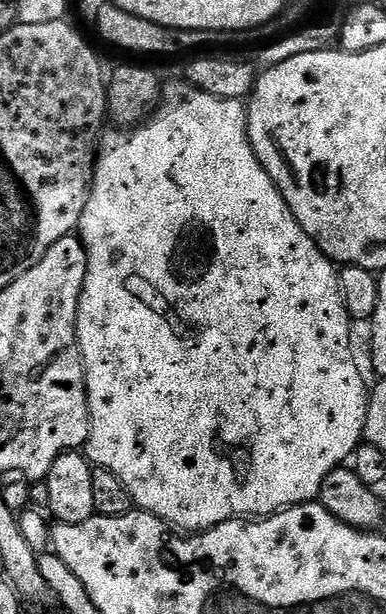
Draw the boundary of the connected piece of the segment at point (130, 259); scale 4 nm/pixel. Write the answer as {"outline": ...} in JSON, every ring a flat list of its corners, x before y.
{"outline":[[181,84,181,85,182,85,182,86,170,86,170,87,168,87,168,88,167,88,167,90,166,90,166,87,165,87,165,90,164,90,164,93,163,93,163,94,162,94,162,95,161,95,161,98,160,98,160,105,159,105,159,107,158,107,158,109,157,109,157,110,155,110,155,111,154,111,154,113,153,113,153,114,151,114,151,115,150,115,150,117,149,117,149,118,147,118,147,119,146,119,146,121,145,121,145,122,143,122,143,123,141,123,141,124,139,124,139,125,137,125,137,126,135,126,135,127,133,127,133,129,131,129,131,130,130,130,130,131,129,131,129,132,118,132,118,133,122,133,122,134,110,134,110,133,107,133,107,134,106,134,106,135,105,135,105,137,103,137,103,138,102,138,102,139,101,139,101,142,100,142,100,149,99,149,99,151,98,151,98,153,97,153,97,155,96,155,96,161,95,161,95,164,94,164,94,183,93,183,93,184,92,184,92,188,91,188,91,189,90,189,90,195,89,195,89,196,88,196,88,204,87,204,87,205,86,205,86,207,85,207,85,208,84,208,84,216,83,216,83,217,82,217,82,219,81,219,81,220,80,220,80,224,79,224,79,225,78,225,78,230,79,230,79,231,80,231,80,237,81,237,81,239,82,239,82,243,83,243,83,244,84,244,84,248,85,248,85,249,86,249,86,251,87,251,87,252,88,252,88,276,87,276,87,277,86,277,86,279,85,279,85,280,84,280,84,288,83,288,83,289,82,289,82,295,81,295,81,296,80,296,80,304,79,304,79,305,78,305,78,343,79,343,79,344,80,344,80,348,81,348,81,349,82,349,82,362,83,362,83,363,84,363,84,364,85,364,85,366,86,366,86,395,87,395,87,396,88,396,88,404,89,404,89,405,90,405,90,435,89,435,89,436,88,436,88,440,87,440,87,441,86,441,86,445,85,445,85,447,84,447,84,453,85,453,85,455,86,455,86,457,87,457,87,458,89,458,89,459,90,459,90,461,91,461,91,463,93,463,93,465,94,465,94,466,99,466,99,467,100,467,100,468,104,468,104,469,105,469,105,470,111,470,111,471,112,471,112,472,113,472,113,473,114,473,114,474,115,474,115,475,116,475,116,476,120,476,120,480,121,480,121,481,122,481,122,482,123,482,123,483,124,483,124,485,125,485,125,486,126,486,126,487,127,487,127,488,128,488,128,492,129,492,129,493,130,493,130,495,132,495,132,497,134,497,134,504,135,504,135,507,138,507,138,508,141,508,141,509,142,509,142,510,143,510,143,511,145,511,145,513,147,513,147,514,155,514,155,516,157,516,157,517,158,517,158,518,162,518,162,519,164,519,164,521,165,521,165,522,166,522,166,523,167,523,167,524,169,524,169,525,170,525,170,526,171,526,171,527,174,527,174,528,177,528,177,529,178,529,178,530,179,530,179,531,182,531,182,532,201,532,201,531,203,531,203,530,211,530,211,528,213,528,213,526,215,526,215,525,216,525,216,524,220,524,220,523,221,523,221,522,227,522,227,520,229,520,229,518,233,518,233,517,235,517,235,516,269,516,269,515,271,515,271,514,276,514,276,513,278,513,278,511,280,511,280,510,285,510,285,509,286,509,286,507,287,507,287,506,299,506,299,505,300,505,300,504,304,504,304,503,305,503,305,502,313,502,313,501,315,501,315,499,317,499,317,498,318,498,318,497,319,497,319,495,321,495,321,492,322,492,322,482,323,482,323,481,324,481,324,479,325,479,325,478,326,478,326,477,327,477,327,476,329,476,329,474,330,474,330,473,332,473,332,472,333,472,333,470,337,470,337,469,339,469,339,467,341,467,341,466,342,466,342,465,343,465,343,464,346,464,346,463,349,463,349,462,350,462,350,461,351,461,351,459,353,459,353,457,354,457,354,450,355,450,355,448,356,448,356,447,358,447,358,446,361,446,361,445,363,445,363,442,364,442,364,439,363,439,363,437,362,437,362,433,363,433,363,432,364,432,364,424,365,424,365,423,366,423,366,413,367,413,367,412,368,412,368,404,369,404,369,403,370,403,370,396,369,396,369,393,368,393,368,385,367,385,367,386,366,386,366,382,365,382,365,380,364,380,364,379,362,379,362,370,361,370,361,368,360,368,360,367,358,367,358,362,357,362,357,360,356,360,356,359,354,359,354,350,353,350,353,348,352,348,352,347,350,347,350,325,352,325,352,319,351,319,351,316,350,316,350,314,349,314,349,312,348,312,348,311,347,311,347,310,346,310,346,305,345,305,345,304,344,304,344,300,343,300,343,299,342,299,342,293,341,293,341,292,340,292,340,284,339,284,339,283,338,283,338,275,339,275,339,271,338,271,338,270,337,270,337,269,336,269,336,266,335,266,335,263,333,263,333,262,331,262,331,261,330,261,330,258,329,258,329,256,328,256,328,255,327,255,327,254,325,254,325,252,324,252,324,251,322,251,322,249,321,249,321,248,319,248,319,247,318,247,318,246,317,246,317,244,315,244,315,243,314,243,314,242,313,242,313,241,312,241,312,239,311,239,311,238,310,238,310,237,309,237,309,236,308,236,308,232,304,232,304,228,300,228,300,224,299,224,299,223,298,223,298,221,297,221,297,220,296,220,296,216,292,216,292,212,291,212,291,211,290,211,290,209,289,209,289,208,288,208,288,204,287,204,287,203,286,203,286,201,285,201,285,200,284,200,284,196,283,196,283,195,282,195,282,194,281,194,281,193,280,193,280,191,278,191,278,189,277,189,277,188,276,188,276,184,275,184,275,183,274,183,274,181,273,181,273,180,272,180,272,176,268,176,268,172,267,172,267,171,266,171,266,170,265,170,265,169,264,169,264,168,263,168,263,167,262,167,262,165,261,165,261,164,260,164,260,160,259,160,259,159,258,159,258,157,257,157,257,156,256,156,256,152,255,152,255,151,254,151,254,149,253,149,253,148,252,148,252,144,251,144,251,143,250,143,250,137,249,137,249,136,248,136,248,124,247,124,247,123,246,123,246,106,245,106,245,105,243,105,243,103,242,103,242,102,241,102,241,101,239,101,239,100,224,100,224,99,223,99,223,98,221,98,221,97,220,97,220,96,212,96,212,95,211,95,211,94,209,94,209,93,208,93,208,92,204,92,204,91,203,91,203,90,197,90,197,88,196,88,196,87,195,87,195,86,191,86,191,85,189,85,189,84]]}

